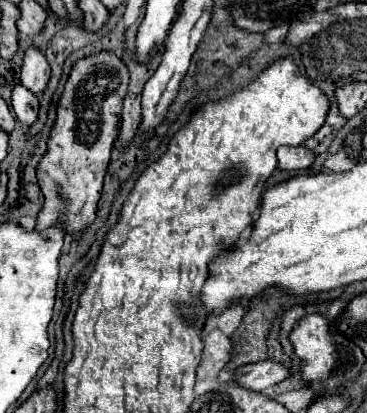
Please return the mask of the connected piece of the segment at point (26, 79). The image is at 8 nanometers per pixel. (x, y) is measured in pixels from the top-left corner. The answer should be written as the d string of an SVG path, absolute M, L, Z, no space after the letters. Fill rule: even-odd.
M29 48L27 54L25 54L25 60L23 60L23 66L21 66L21 84L41 96L43 90L47 88L47 82L49 82L49 64L43 56L43 52L39 52L37 48Z

